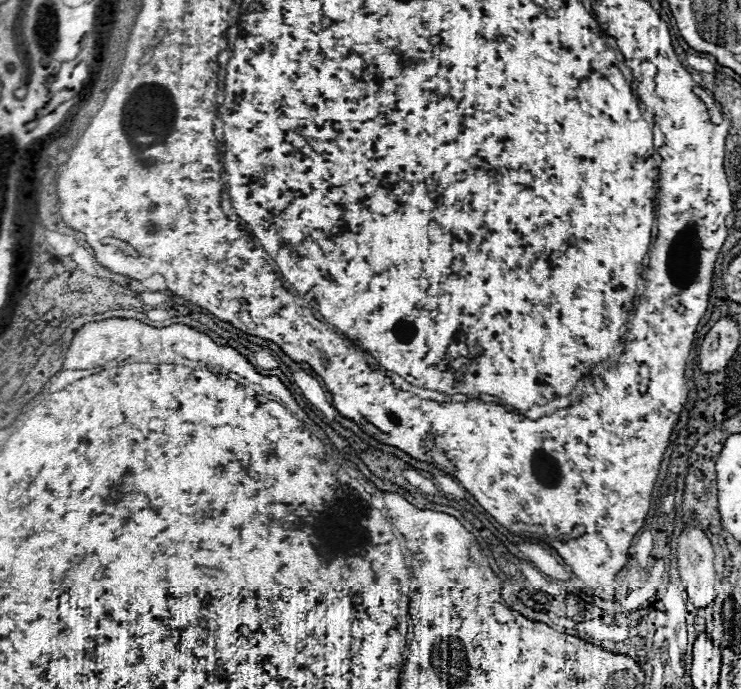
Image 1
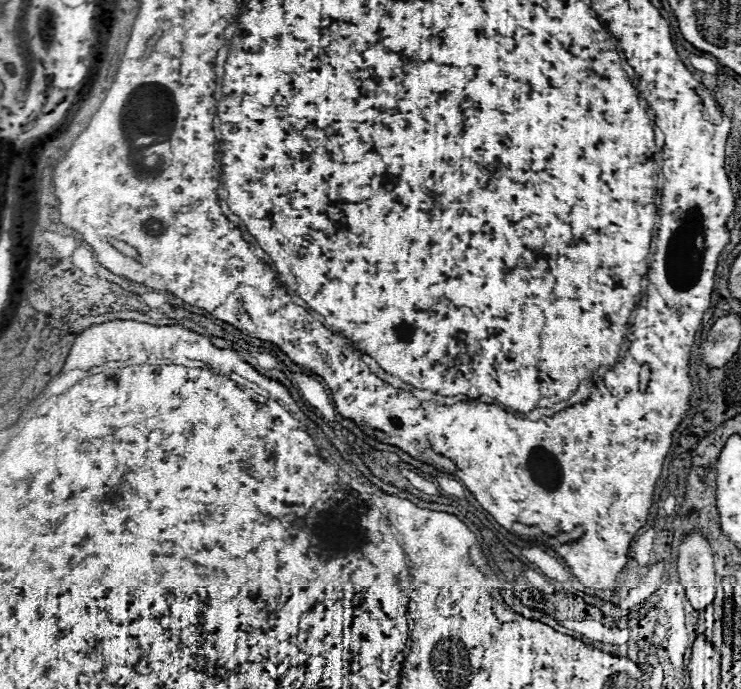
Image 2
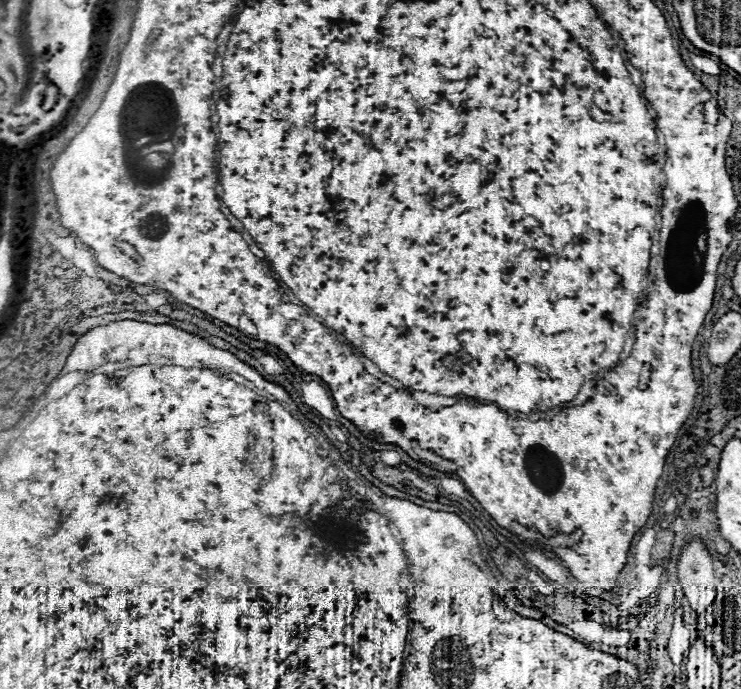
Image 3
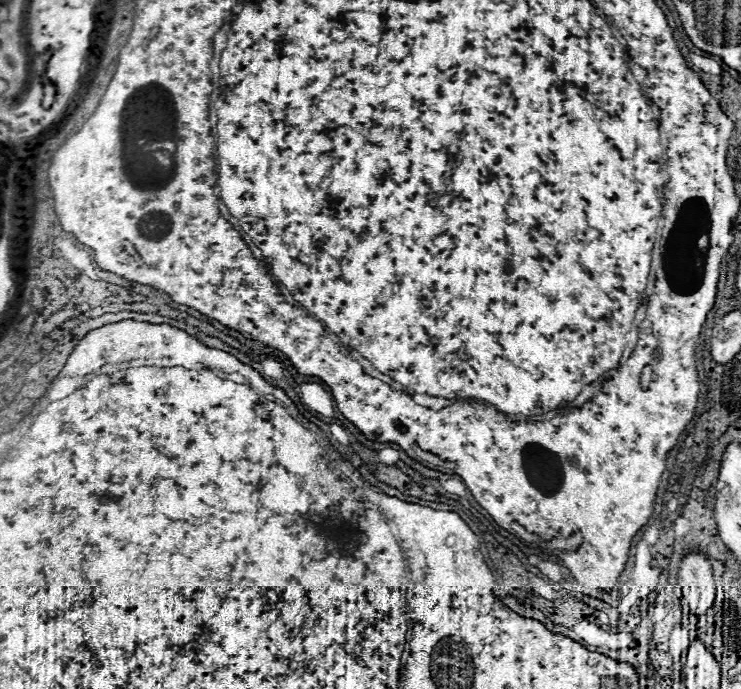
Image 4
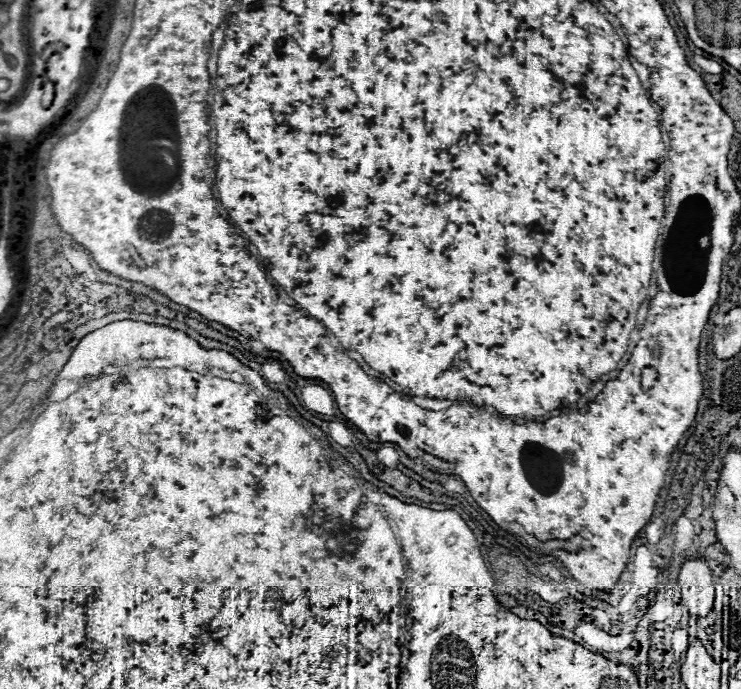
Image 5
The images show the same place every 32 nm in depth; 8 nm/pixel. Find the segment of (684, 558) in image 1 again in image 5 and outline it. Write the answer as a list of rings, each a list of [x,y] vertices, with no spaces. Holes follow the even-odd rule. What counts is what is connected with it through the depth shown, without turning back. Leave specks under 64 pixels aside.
[[[686,560],[678,574],[678,588],[692,618],[704,618],[714,604],[714,584],[704,560]]]

